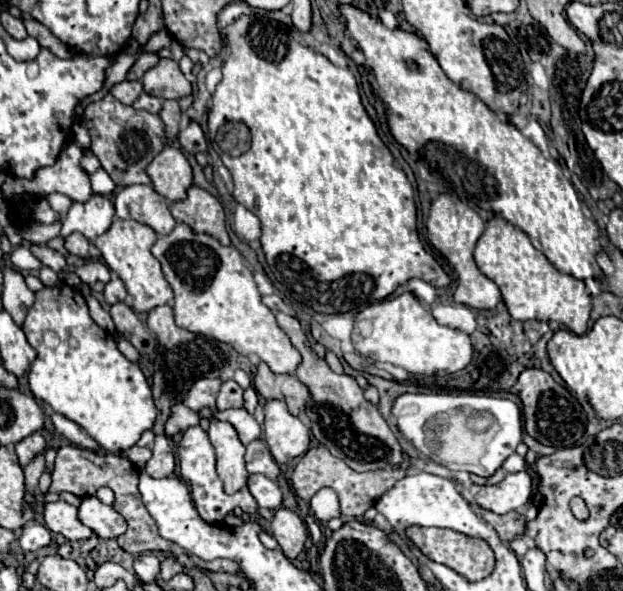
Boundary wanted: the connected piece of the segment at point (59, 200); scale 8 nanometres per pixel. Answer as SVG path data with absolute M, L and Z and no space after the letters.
M52 193L52 195L48 197L48 201L50 201L52 209L54 209L54 211L58 211L60 215L68 213L68 209L70 209L70 205L72 205L70 197L66 197L66 195L62 195L62 193Z

